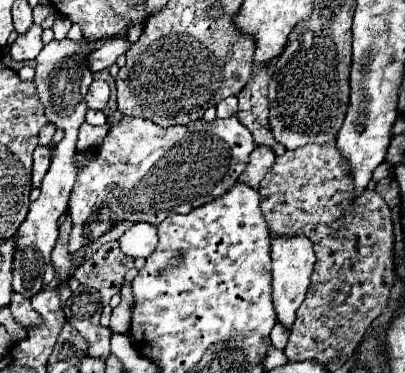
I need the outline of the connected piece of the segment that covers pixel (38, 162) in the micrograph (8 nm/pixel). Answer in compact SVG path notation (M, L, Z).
M37 146L33 152L33 186L35 188L41 184L45 172L49 170L49 162L51 162L49 146Z

